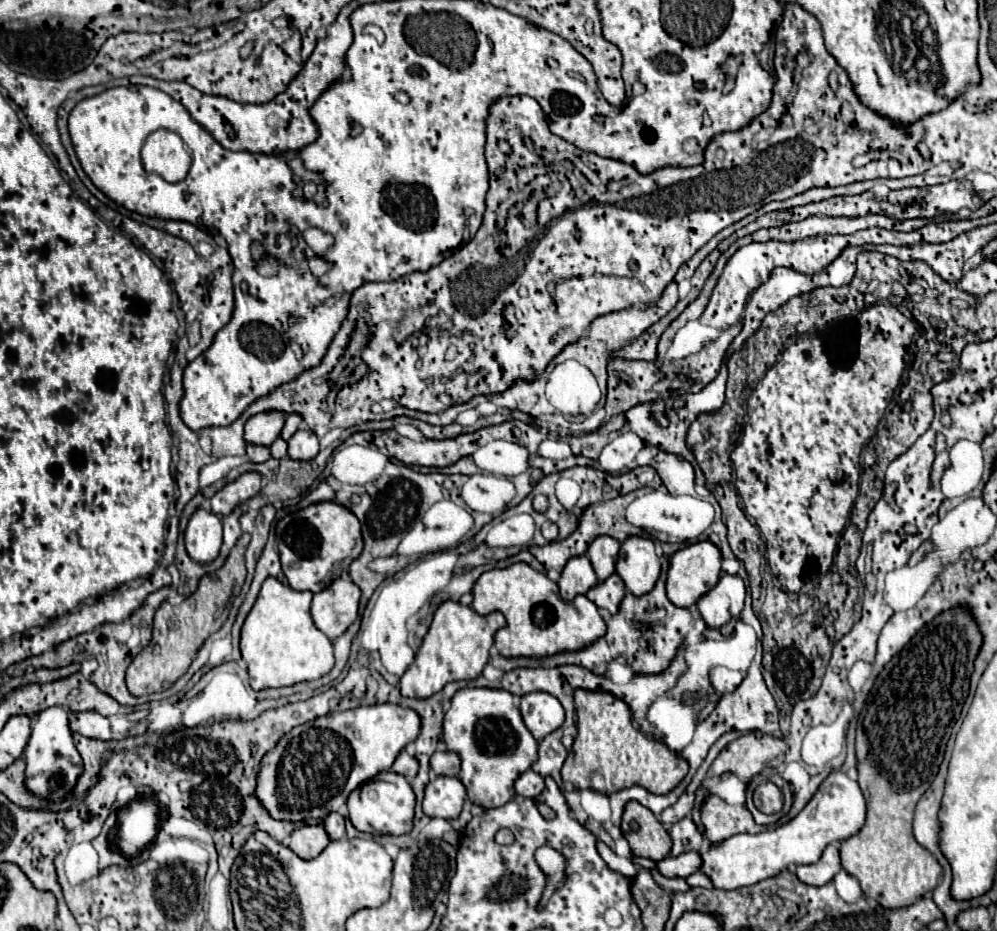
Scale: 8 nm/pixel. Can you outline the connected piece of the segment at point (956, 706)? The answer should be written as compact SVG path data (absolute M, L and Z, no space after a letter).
M953 608L925 624L883 668L857 726L857 772L867 800L865 826L841 842L841 866L859 880L863 896L883 908L903 908L937 886L941 866L913 838L913 810L943 760L955 718L969 694L969 676L981 648L981 632L965 608Z

